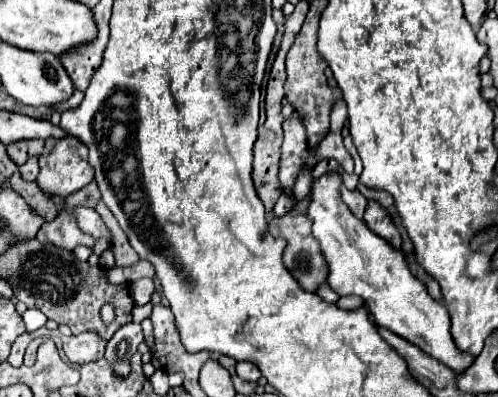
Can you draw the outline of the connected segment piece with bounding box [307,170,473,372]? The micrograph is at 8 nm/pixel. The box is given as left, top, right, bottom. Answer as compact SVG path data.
M337 170L325 172L323 176L315 178L309 192L311 202L307 208L307 218L313 222L313 238L319 240L323 258L329 268L329 286L339 296L361 296L379 326L429 352L451 370L465 370L473 362L473 356L461 354L453 344L449 334L449 314L429 296L425 284L411 274L403 250L395 250L361 218L357 218L349 210L349 206L345 206L345 202L341 200L341 186L343 180Z

